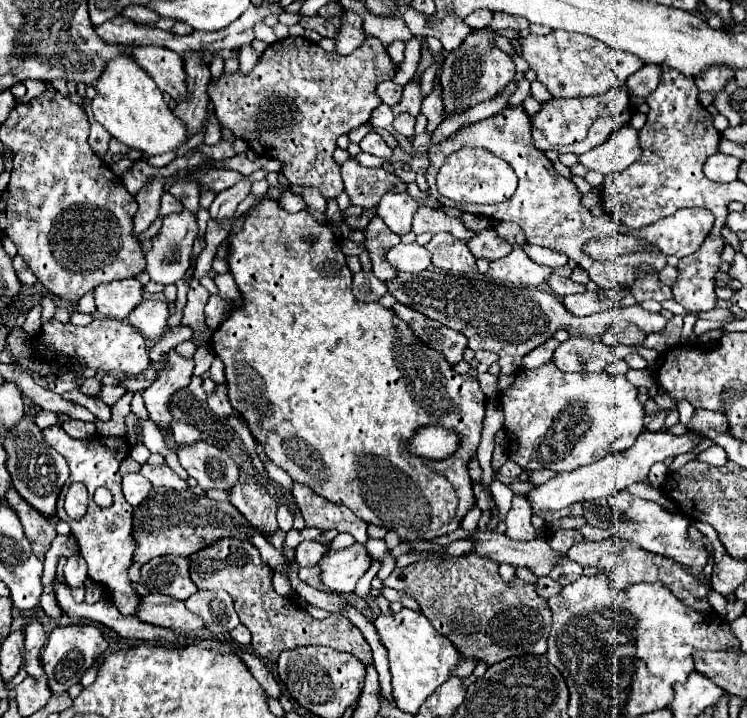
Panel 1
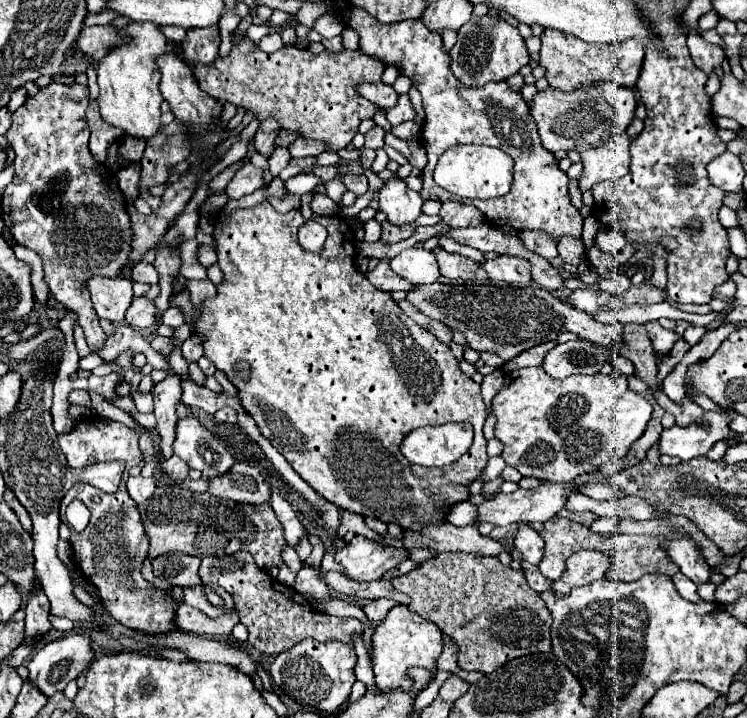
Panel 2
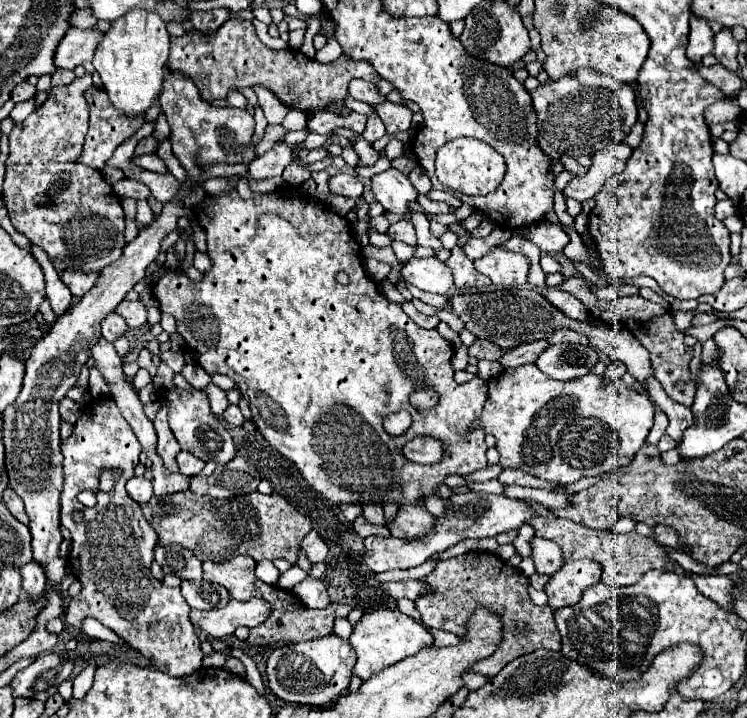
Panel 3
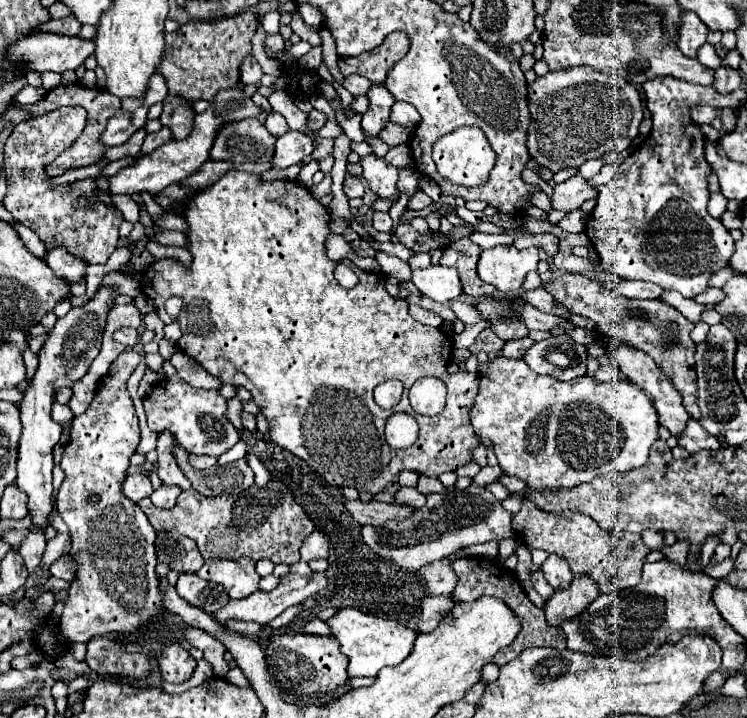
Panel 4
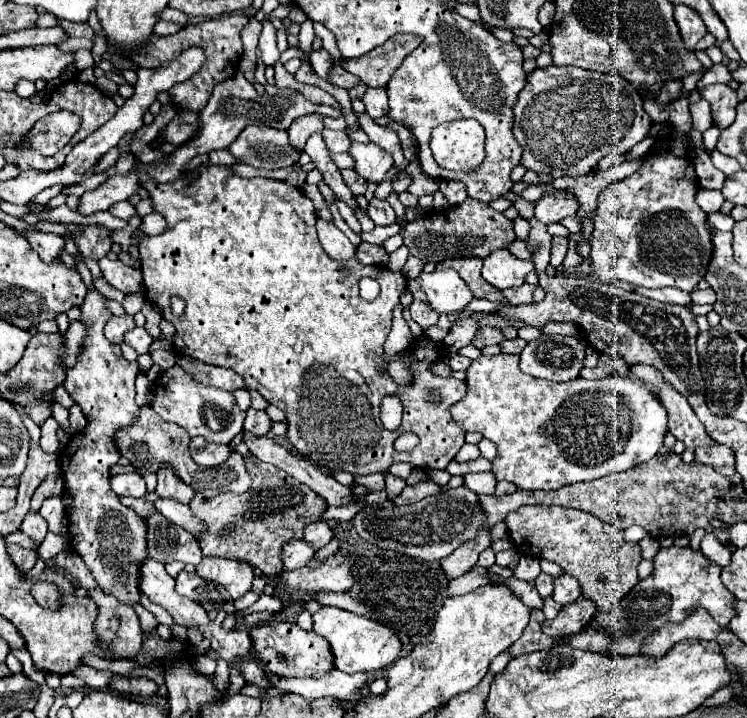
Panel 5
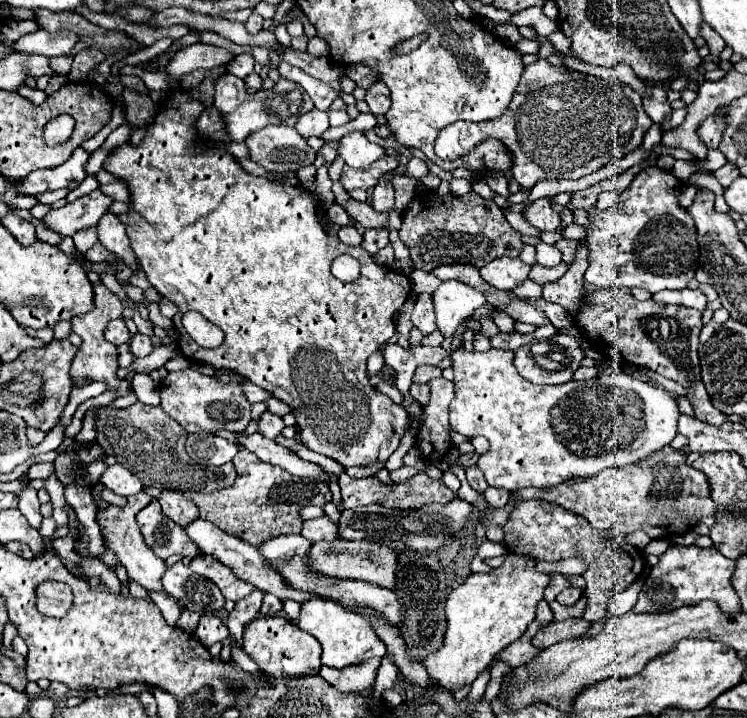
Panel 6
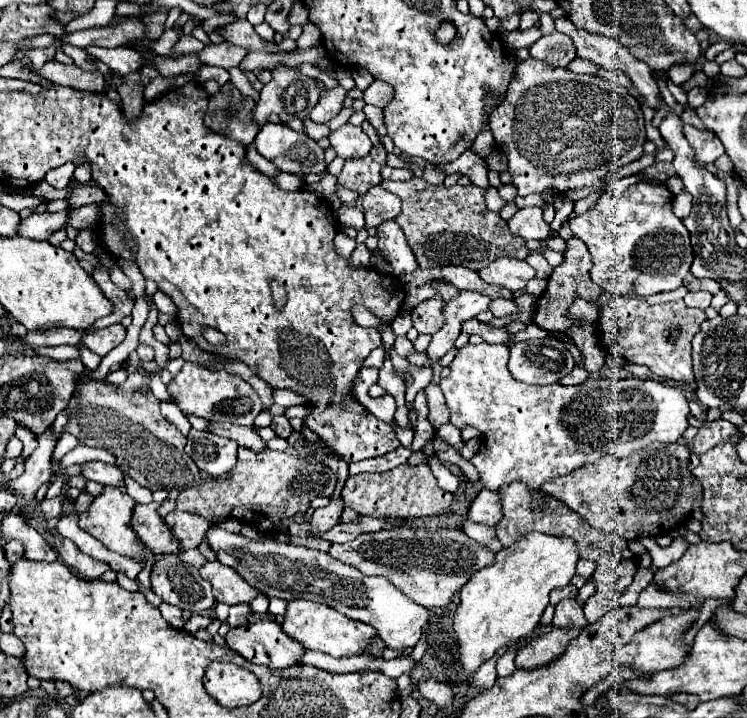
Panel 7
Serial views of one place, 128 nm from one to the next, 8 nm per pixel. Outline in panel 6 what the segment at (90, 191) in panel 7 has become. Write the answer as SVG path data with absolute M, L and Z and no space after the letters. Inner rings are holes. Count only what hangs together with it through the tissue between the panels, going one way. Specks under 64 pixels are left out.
M116 180L112 184L104 184L100 186L102 192L108 192L108 196L112 196L114 200L120 200L120 202L130 202L130 188L126 182L122 180Z

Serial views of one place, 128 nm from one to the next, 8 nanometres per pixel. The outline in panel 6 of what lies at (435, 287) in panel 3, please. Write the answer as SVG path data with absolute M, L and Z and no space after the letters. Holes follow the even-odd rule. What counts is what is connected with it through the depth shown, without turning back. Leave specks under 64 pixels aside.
M444 280L432 292L432 304L436 312L436 324L448 338L476 308L486 304L486 298L482 292L472 290L464 282Z

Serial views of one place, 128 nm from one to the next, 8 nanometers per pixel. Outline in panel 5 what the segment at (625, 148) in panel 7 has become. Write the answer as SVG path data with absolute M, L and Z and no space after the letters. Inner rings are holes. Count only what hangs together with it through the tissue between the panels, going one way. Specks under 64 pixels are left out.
M548 66L542 70L536 68L528 74L528 82L518 96L514 116L514 136L524 148L522 164L528 170L546 172L554 178L588 174L602 156L628 152L634 144L646 138L652 124L650 116L642 108L640 94L630 82L616 74L600 74L576 66ZM456 120L456 122L444 122L432 130L430 148L436 158L436 162L454 172L474 172L482 164L485 158L485 130L476 120Z

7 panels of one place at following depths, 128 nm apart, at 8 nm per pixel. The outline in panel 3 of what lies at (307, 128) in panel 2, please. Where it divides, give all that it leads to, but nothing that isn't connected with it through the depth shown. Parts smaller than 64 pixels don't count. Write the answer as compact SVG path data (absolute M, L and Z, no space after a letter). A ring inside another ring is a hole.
M228 20L222 24L222 28L212 34L212 36L200 36L196 32L186 32L180 38L172 38L170 44L170 58L168 58L168 68L170 70L178 70L178 72L186 72L186 76L192 78L192 82L196 84L196 88L200 90L200 96L208 102L218 100L218 98L226 98L232 90L238 88L254 88L254 86L264 86L268 88L272 94L278 96L280 102L284 102L288 108L292 110L302 110L302 112L318 112L318 110L328 110L330 106L336 106L338 116L348 116L352 114L346 106L344 100L348 96L348 82L354 78L362 78L368 82L378 82L382 80L382 76L372 68L372 64L368 64L368 60L352 60L350 56L342 54L338 60L330 62L330 64L322 64L318 60L306 58L300 50L294 48L286 48L286 50L272 50L268 46L264 46L256 32L254 32L254 24L248 20Z

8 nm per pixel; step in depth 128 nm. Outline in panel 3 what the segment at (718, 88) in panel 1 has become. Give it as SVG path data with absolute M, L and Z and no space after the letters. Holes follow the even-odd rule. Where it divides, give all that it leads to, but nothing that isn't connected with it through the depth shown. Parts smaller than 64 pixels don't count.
M692 16L692 20L690 20L690 42L686 48L686 56L694 64L700 64L706 54L712 54L712 50L714 50L714 32L710 30L710 26L704 18Z

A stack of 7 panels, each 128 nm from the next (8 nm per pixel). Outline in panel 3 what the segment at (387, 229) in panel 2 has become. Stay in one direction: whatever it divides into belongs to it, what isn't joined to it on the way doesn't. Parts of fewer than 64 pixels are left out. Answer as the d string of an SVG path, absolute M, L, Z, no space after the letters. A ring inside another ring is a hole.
M408 218L390 224L388 236L392 240L400 240L400 242L406 242L410 246L416 246L416 230L414 230L414 224Z

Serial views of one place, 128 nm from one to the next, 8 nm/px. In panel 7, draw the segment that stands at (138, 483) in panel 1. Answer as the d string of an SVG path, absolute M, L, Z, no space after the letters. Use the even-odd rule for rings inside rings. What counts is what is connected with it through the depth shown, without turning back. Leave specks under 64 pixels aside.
M86 462L86 464L82 466L82 474L84 474L86 480L94 480L94 482L104 484L104 486L114 486L114 488L126 486L124 472L120 472L120 468L114 466L114 464Z

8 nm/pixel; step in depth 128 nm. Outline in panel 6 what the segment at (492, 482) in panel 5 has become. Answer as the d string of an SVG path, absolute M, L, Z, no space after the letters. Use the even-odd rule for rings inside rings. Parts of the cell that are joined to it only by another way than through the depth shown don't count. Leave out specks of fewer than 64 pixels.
M468 468L466 470L466 478L468 478L468 484L478 490L478 492L484 492L488 488L488 482L484 478L484 474L478 470L478 468Z

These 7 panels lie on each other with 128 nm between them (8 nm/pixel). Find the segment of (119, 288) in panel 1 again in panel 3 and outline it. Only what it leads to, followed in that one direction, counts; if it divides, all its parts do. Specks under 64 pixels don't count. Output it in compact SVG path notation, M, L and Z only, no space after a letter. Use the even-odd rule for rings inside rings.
M64 272L64 276L60 276L60 280L70 288L72 296L84 296L88 290L92 290L98 282L98 274L90 272L90 274L84 274L84 272ZM110 312L106 314L106 318L102 320L102 336L110 342L114 342L118 336L122 336L128 330L128 326L124 324L124 318L118 312Z

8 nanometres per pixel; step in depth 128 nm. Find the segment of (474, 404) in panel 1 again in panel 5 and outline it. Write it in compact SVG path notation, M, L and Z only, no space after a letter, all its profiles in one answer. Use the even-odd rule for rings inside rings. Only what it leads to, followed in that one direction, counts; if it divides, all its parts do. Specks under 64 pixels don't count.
M202 166L200 168L200 178L192 184L186 184L186 176L182 176L180 180L176 182L170 182L170 184L156 184L152 182L152 178L142 178L142 186L150 192L150 198L154 202L154 210L160 212L168 226L164 230L164 234L160 236L150 236L148 240L142 240L138 244L138 250L140 250L140 262L142 262L142 276L144 276L144 288L146 288L146 298L150 302L154 302L160 310L162 310L162 318L168 320L170 324L174 324L174 328L178 330L176 332L176 338L174 338L174 348L178 354L182 356L192 356L192 358L198 358L200 362L204 364L212 364L212 366L220 366L220 368L226 368L226 358L232 358L232 360L242 360L244 366L246 366L246 372L252 374L264 388L268 388L278 400L282 400L286 404L286 438L288 442L300 452L304 454L306 458L314 460L314 464L318 466L324 466L328 472L350 472L352 476L364 476L364 474L374 474L374 472L388 472L388 468L396 462L408 462L416 468L424 468L424 470L446 470L448 462L454 460L454 456L458 454L458 450L464 446L464 436L466 436L466 430L454 422L452 414L450 414L450 406L460 402L468 388L466 388L466 382L464 380L456 380L456 378L440 378L436 376L430 366L438 360L444 358L444 346L432 338L428 338L423 331L422 335L416 338L410 348L402 350L402 356L408 356L410 360L406 362L408 366L408 372L410 372L410 384L396 384L394 378L388 374L388 372L382 372L382 362L386 360L386 352L384 352L384 342L386 342L386 336L390 332L390 326L392 326L392 298L398 298L404 290L406 290L406 278L400 274L400 272L392 272L388 270L386 266L364 266L360 264L356 258L348 260L348 262L336 262L332 260L320 246L318 242L318 236L316 236L316 220L318 220L318 214L316 214L316 208L312 204L312 200L308 196L304 196L302 190L298 190L296 186L290 186L286 182L280 182L280 180L274 180L274 178L264 178L264 176L256 176L252 178L252 184L244 184L244 196L196 196L196 192L200 192L200 188L220 188L220 184L228 184L228 180L220 180L220 176L224 176L224 172L228 172L226 166ZM340 268L348 268L350 274L344 274ZM362 276L370 276L374 280L378 280L380 284L380 294L374 302L366 302L360 298L358 294L358 280ZM172 296L182 296L186 300L186 312L184 312L184 318L186 320L180 320L178 316L174 316L170 312L170 298ZM430 390L438 390L440 396L442 396L442 404L434 406L434 404L428 404L428 392ZM386 394L400 394L402 396L402 406L404 406L404 416L402 416L402 424L398 430L390 432L390 430L384 430L382 422L380 422L380 400L382 396ZM398 432L414 432L418 434L420 438L420 444L412 450L412 452L396 452L392 448Z

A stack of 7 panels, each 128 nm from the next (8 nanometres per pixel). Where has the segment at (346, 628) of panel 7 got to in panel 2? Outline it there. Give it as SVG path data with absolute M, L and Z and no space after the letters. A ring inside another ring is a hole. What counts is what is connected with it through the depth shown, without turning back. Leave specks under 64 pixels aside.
M394 606L386 620L376 626L376 632L372 636L372 646L374 646L374 674L376 674L376 686L382 692L390 690L402 690L406 694L414 694L414 680L410 678L412 668L424 668L432 676L436 676L436 660L444 650L444 640L440 628L412 612L408 606Z

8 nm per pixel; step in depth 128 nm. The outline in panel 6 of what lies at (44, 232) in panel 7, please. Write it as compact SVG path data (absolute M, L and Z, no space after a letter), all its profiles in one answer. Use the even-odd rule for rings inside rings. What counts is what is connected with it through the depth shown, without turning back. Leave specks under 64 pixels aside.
M94 190L64 208L50 210L42 222L62 236L74 236L78 230L94 226L108 212L112 202L114 200L102 190Z

